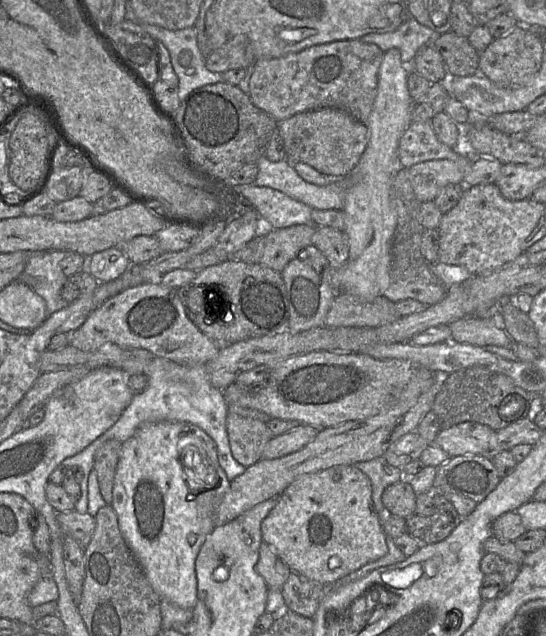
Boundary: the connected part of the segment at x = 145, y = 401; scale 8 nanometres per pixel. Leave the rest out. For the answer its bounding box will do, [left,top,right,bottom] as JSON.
[98,356,246,481]

